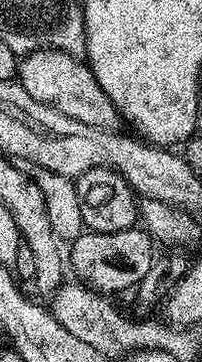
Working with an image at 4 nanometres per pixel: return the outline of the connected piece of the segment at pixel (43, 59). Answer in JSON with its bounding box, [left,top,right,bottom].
[17,50,124,130]

